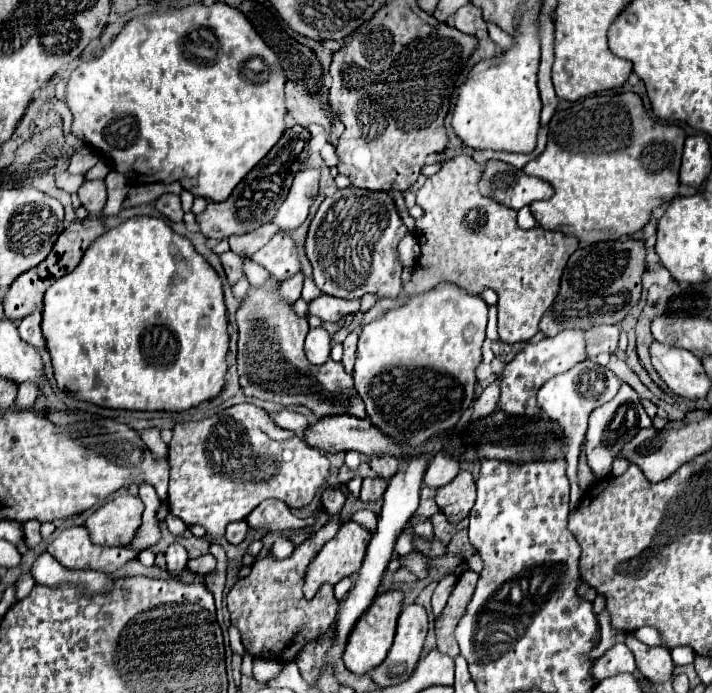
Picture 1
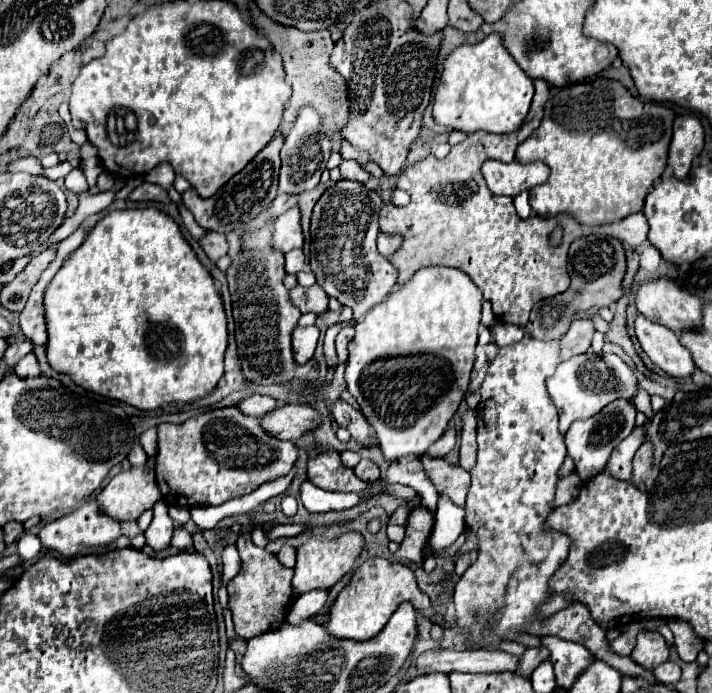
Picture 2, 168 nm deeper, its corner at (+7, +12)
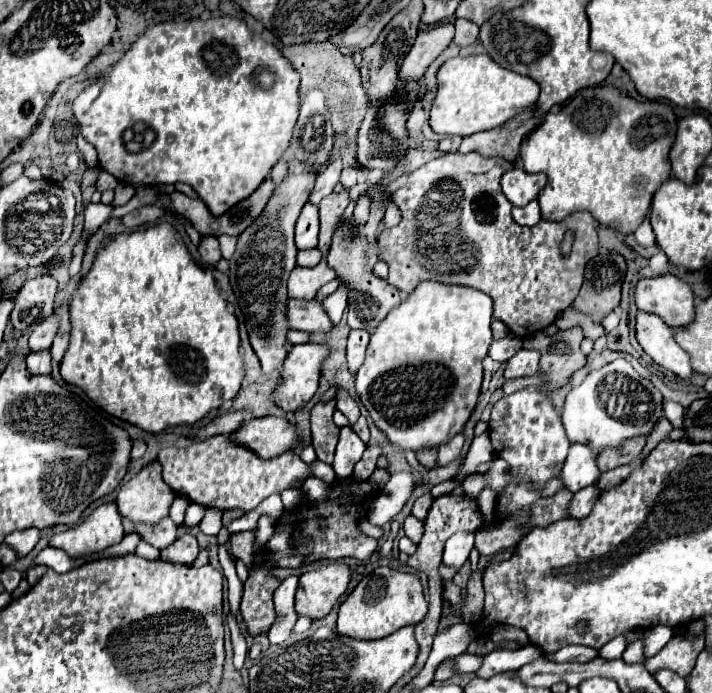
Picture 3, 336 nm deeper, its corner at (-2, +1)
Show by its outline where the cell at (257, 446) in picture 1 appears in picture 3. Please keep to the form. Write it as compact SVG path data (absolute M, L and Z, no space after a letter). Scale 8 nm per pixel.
M214 435L202 441L194 441L186 449L166 447L158 453L166 485L180 497L190 499L206 509L244 509L244 513L256 509L272 493L282 493L282 489L294 487L306 477L318 477L332 483L336 477L334 469L322 461L306 465L294 451L284 455L262 459L248 447L236 443L230 435Z

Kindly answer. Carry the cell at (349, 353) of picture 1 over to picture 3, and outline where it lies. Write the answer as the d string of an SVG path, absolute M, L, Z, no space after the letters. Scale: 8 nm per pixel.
M364 329L350 331L350 337L348 337L348 369L350 369L350 373L356 373L360 369L360 365L364 363L368 343L370 343L368 331L364 331Z

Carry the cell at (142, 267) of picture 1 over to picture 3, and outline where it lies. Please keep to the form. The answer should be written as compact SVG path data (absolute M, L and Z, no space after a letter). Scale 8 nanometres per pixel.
M158 223L134 233L118 233L110 237L96 253L92 269L82 277L80 287L72 295L70 301L70 345L68 351L60 363L60 375L66 383L72 383L80 387L98 407L108 411L114 417L120 417L128 423L138 425L144 431L164 431L168 425L184 425L184 423L196 423L200 421L208 411L218 409L222 401L232 399L242 381L242 357L240 357L240 335L238 335L238 319L234 313L228 311L228 303L220 297L220 291L216 289L216 281L212 273L198 267L186 249L180 233L170 223Z

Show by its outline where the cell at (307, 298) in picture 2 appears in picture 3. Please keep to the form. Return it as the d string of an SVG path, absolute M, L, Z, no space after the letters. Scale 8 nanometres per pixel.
M290 299L288 323L290 323L290 329L302 329L302 331L330 331L332 329L332 321L328 313L314 299L312 301Z

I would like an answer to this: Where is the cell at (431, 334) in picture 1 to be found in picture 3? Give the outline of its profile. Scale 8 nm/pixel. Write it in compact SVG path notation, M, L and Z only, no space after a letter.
M424 281L400 307L392 309L370 337L368 355L356 373L356 393L374 425L388 441L406 451L420 451L448 443L466 425L482 385L482 359L492 343L492 299L472 287Z

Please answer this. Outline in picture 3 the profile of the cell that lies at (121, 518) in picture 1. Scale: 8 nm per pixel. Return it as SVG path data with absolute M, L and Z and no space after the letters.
M154 461L120 487L116 505L118 513L132 523L156 525L168 515L174 497L176 495L172 495L172 489L162 481L160 463Z

